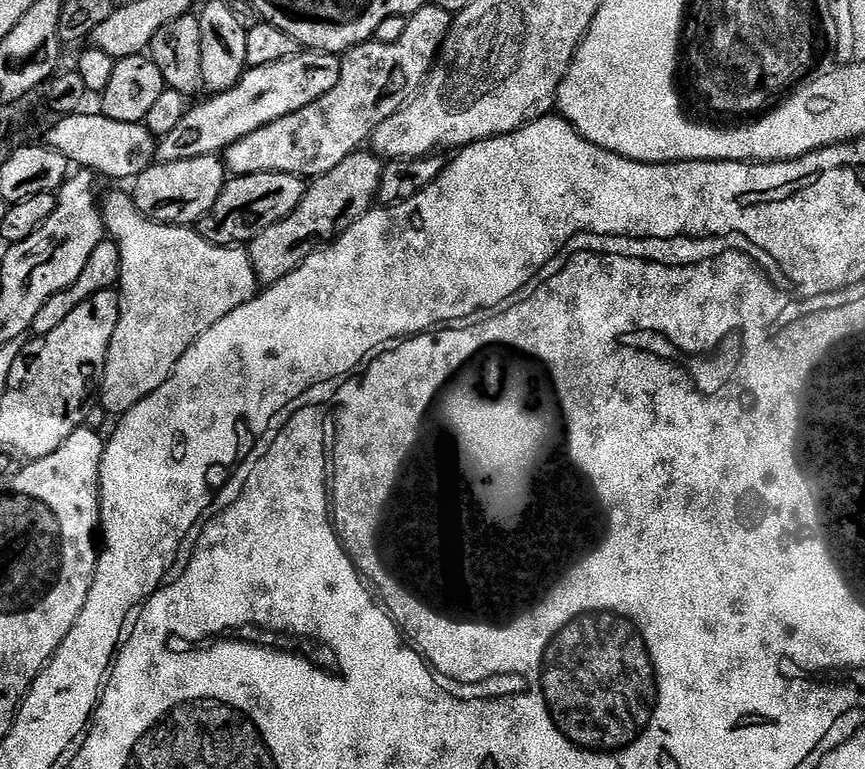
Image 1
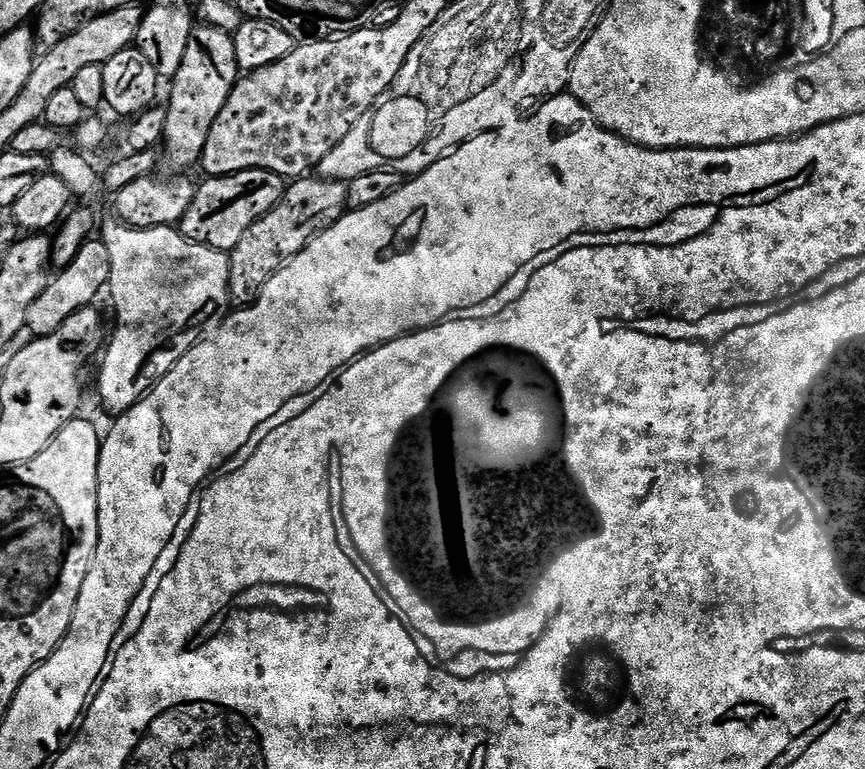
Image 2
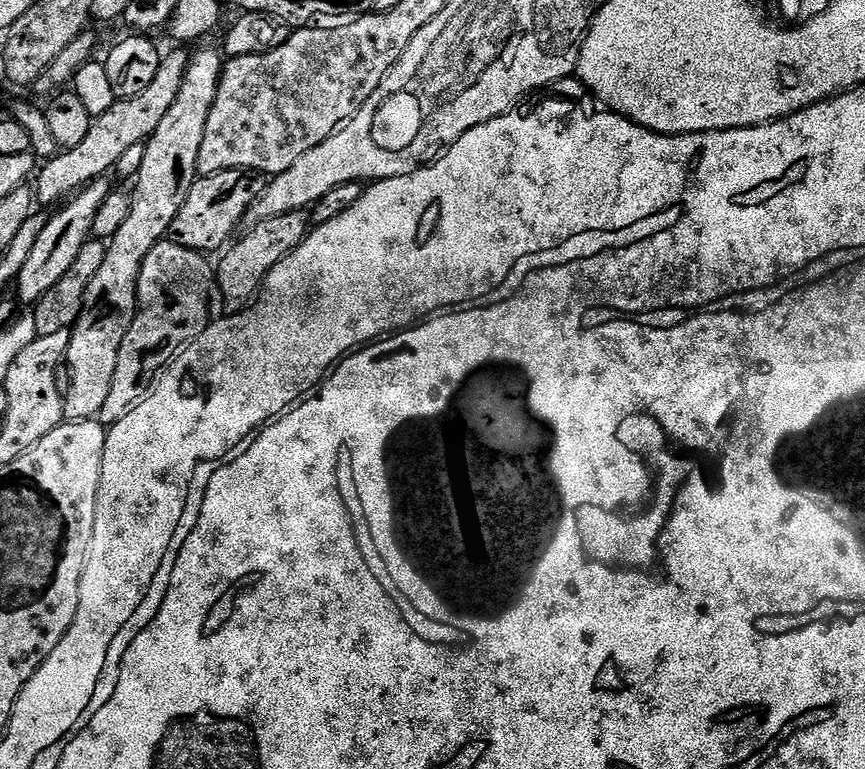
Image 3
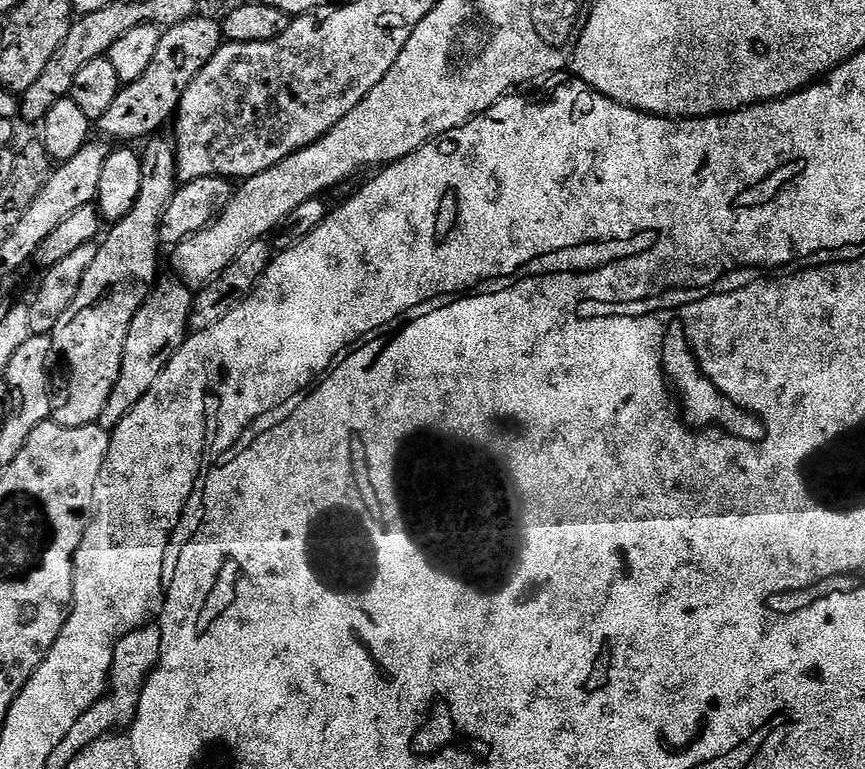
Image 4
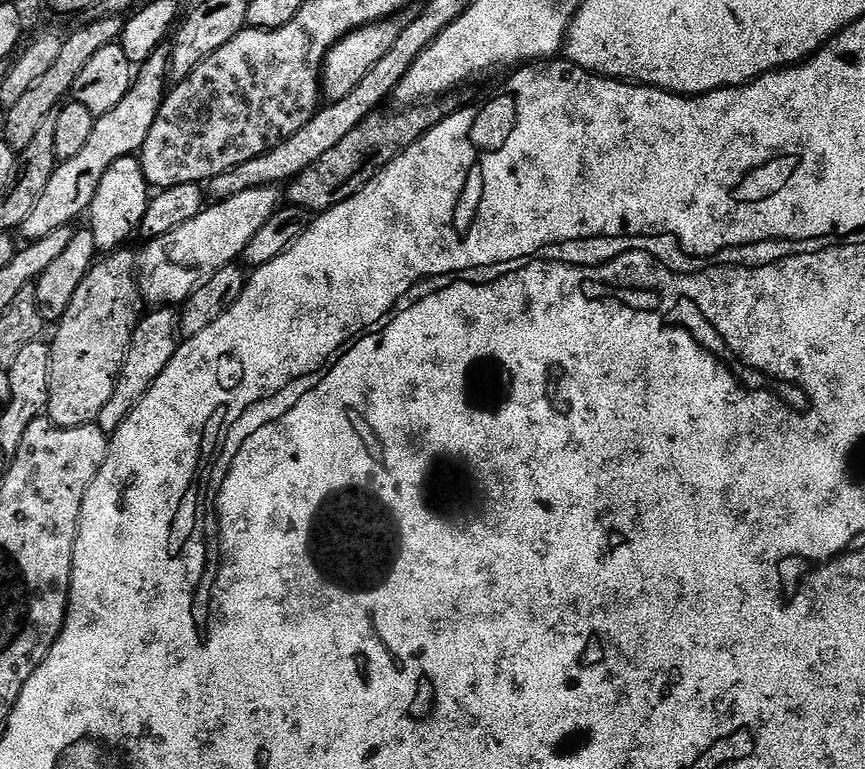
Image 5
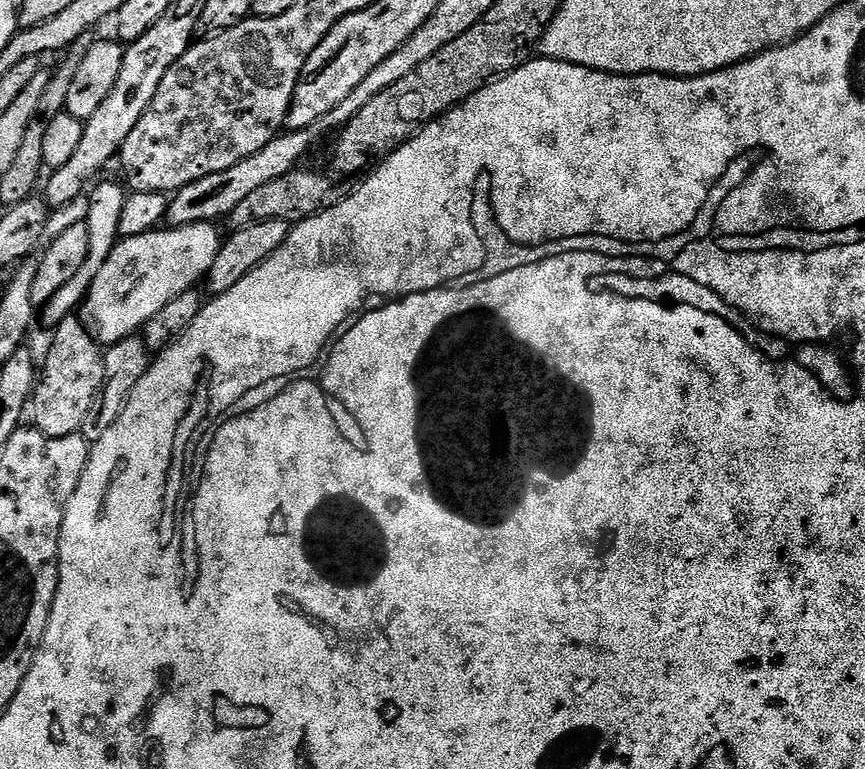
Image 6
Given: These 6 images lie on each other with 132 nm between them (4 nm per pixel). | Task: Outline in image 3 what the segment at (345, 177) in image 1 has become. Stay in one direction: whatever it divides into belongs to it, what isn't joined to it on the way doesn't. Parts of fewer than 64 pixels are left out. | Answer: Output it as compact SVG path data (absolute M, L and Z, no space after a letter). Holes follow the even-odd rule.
M291 212L278 214L278 218L266 218L247 229L243 233L244 237L241 235L235 242L229 243L226 251L219 257L220 265L217 263L214 268L214 284L218 289L218 296L224 299L223 311L235 314L249 307L257 299L268 276L276 271L295 248L300 247L302 241L308 239L309 231L309 217L304 212Z

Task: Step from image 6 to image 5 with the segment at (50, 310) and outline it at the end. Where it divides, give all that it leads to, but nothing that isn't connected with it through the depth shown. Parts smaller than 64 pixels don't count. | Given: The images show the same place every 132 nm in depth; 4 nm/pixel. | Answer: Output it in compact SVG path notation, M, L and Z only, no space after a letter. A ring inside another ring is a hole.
M136 156L118 158L102 174L102 182L98 182L98 194L94 194L94 202L90 209L92 224L90 230L94 234L94 242L101 253L107 254L125 247L132 232L139 229L142 214L146 214L146 206L150 199L150 185L144 177L144 171Z

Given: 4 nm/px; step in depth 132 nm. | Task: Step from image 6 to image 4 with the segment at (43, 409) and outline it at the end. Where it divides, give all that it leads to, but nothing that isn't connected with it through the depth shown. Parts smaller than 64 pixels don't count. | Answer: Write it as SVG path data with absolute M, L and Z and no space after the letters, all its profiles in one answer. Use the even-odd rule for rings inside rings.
M156 138L147 145L148 156L144 160L144 177L142 178L142 190L138 196L138 202L134 210L115 221L112 228L99 241L100 249L98 258L86 270L86 278L82 278L82 286L66 314L58 320L58 326L50 333L55 351L64 355L68 363L68 397L64 405L53 407L51 419L55 424L61 424L67 428L81 428L87 424L95 424L99 421L102 410L106 410L106 402L110 402L110 394L120 377L122 370L122 358L126 350L126 338L130 334L130 326L138 314L138 310L152 295L153 288L158 283L156 271L160 268L160 223L166 214L166 208L176 194L178 187L178 171L176 169L176 146L171 139L160 140Z

